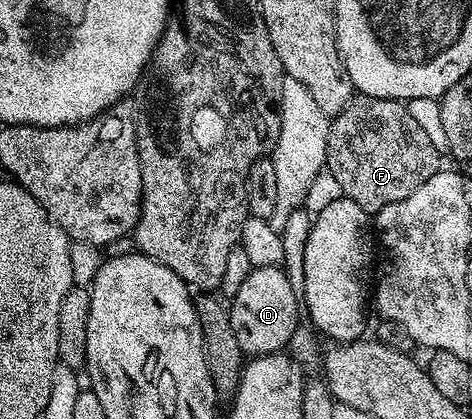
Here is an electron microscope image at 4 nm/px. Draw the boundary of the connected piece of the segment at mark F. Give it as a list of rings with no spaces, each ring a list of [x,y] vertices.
[[[354,95],[342,112],[332,117],[330,123],[329,140],[326,141],[326,171],[336,177],[344,197],[361,205],[369,216],[391,203],[403,200],[441,168],[441,151],[434,147],[429,136],[410,115],[407,106],[396,99]]]

